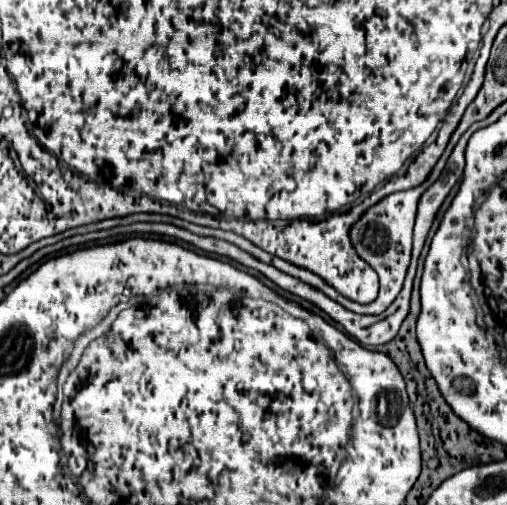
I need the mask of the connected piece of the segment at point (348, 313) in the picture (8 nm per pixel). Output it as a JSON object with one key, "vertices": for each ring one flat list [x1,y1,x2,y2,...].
{"vertices":[[406,278,406,280,404,280,404,286,402,286,402,290,400,290,400,294,398,294,398,298,396,298,396,310,392,310,392,314,388,314,388,310,386,310,386,312,382,312,382,314,378,314,378,316,356,314,356,312,340,306,336,300,328,298,324,292,320,292,320,290,312,288,312,286,300,286,300,290,296,290,296,286,288,286,288,292,296,294,296,296,300,296,300,298,306,298,306,300,310,300,312,304,316,304,318,308,322,308,330,318,334,318,338,324,342,324,342,326,346,328,346,332,352,334,360,344,364,344,364,346,378,346,378,344,390,342,390,340,398,334,398,328,400,328,400,324,402,324,402,320,406,318,408,308,410,308,408,304,410,304,412,282,414,282,414,278]]}

